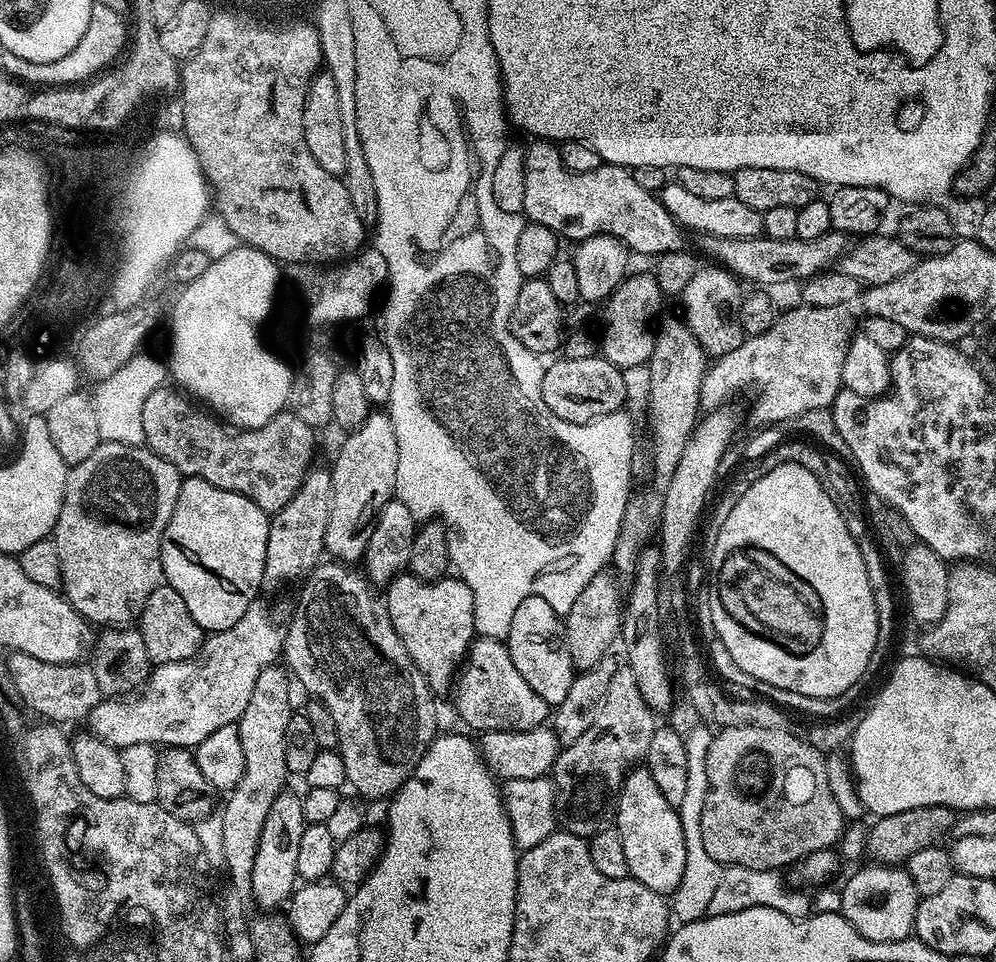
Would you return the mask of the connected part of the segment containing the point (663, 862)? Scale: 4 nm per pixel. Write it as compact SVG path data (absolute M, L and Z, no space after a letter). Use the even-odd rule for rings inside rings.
M633 767L625 777L620 799L616 802L614 827L622 834L631 879L661 894L670 894L680 885L682 872L686 870L686 838L682 838L682 822L675 807L662 798L662 790L658 790L647 767Z

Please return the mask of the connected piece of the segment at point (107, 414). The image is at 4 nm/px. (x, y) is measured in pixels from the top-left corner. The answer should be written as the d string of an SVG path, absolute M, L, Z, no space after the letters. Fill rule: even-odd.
M144 355L133 356L113 376L95 385L94 399L98 410L98 434L101 441L113 440L123 444L144 444L142 406L146 398L150 398L153 390L161 387L166 380L166 372L162 364L162 369L160 369L160 364L154 357Z

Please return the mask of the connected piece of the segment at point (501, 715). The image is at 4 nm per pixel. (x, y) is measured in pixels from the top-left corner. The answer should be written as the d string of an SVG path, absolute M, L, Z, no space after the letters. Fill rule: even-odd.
M480 636L472 641L472 647L458 672L454 684L456 692L456 712L475 730L506 730L507 732L528 732L532 728L541 727L549 719L550 706L534 690L530 690L526 678L518 674L518 666L514 666L514 658L510 658L510 650L504 640L495 640L489 636Z

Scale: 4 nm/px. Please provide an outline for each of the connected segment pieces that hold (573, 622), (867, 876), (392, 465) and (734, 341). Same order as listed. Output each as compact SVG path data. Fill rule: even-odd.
M611 571L599 572L590 586L578 594L574 606L570 606L568 615L563 617L564 639L568 641L572 665L577 670L598 666L598 662L602 662L602 658L613 651L612 643L620 628L622 632L622 592L620 596L616 583L617 577Z
M900 866L860 868L842 884L840 912L870 942L898 942L909 939L916 926L916 911L921 895L916 891L910 874Z
M384 410L369 411L366 419L345 436L348 437L345 438L336 461L330 464L332 497L330 518L326 522L324 552L332 555L329 557L352 566L363 561L378 514L382 506L393 499L396 491L398 438L392 417Z
M723 266L697 267L682 293L684 313L682 319L694 338L704 347L709 357L719 358L730 354L746 339L740 321L741 281Z

